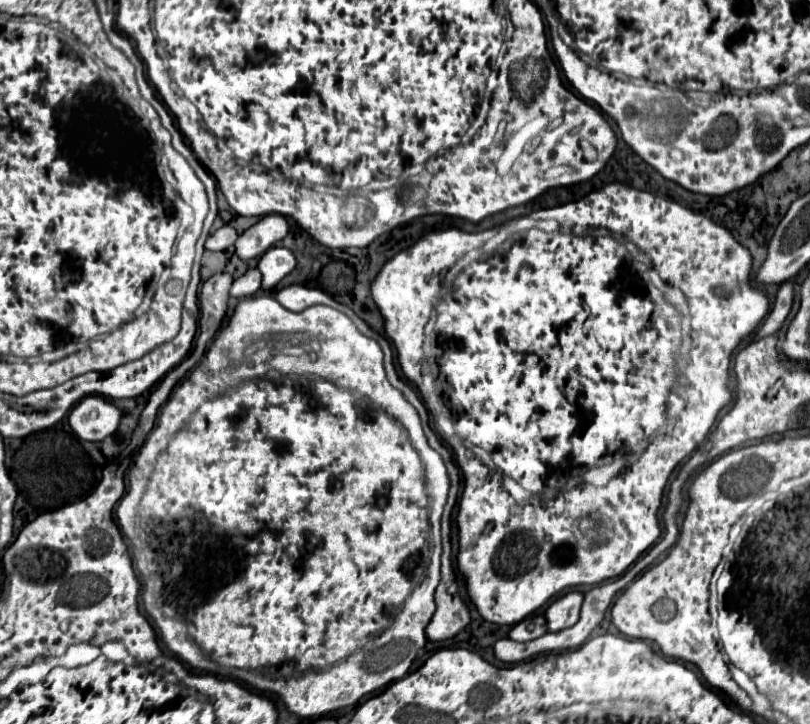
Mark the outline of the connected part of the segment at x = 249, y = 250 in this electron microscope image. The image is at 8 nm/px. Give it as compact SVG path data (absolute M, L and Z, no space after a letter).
M266 215L238 237L236 253L242 259L264 255L270 247L274 247L274 243L282 241L286 233L288 233L288 221L282 215Z

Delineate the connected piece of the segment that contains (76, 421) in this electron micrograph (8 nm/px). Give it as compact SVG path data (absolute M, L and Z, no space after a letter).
M88 395L68 415L72 431L84 441L102 441L120 425L120 409L100 395Z

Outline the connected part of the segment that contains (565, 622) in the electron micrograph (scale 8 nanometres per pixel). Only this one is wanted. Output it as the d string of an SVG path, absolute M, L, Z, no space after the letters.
M570 591L562 597L558 597L548 609L546 609L546 619L548 619L548 631L560 631L564 627L572 627L578 623L580 607L582 607L584 595L580 591Z

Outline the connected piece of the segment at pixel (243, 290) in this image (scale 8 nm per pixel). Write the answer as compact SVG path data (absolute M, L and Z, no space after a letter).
M250 269L246 275L242 275L242 277L238 277L234 281L234 285L230 289L230 295L238 297L238 299L250 297L250 295L254 295L260 289L260 283L262 283L260 271L258 269Z

